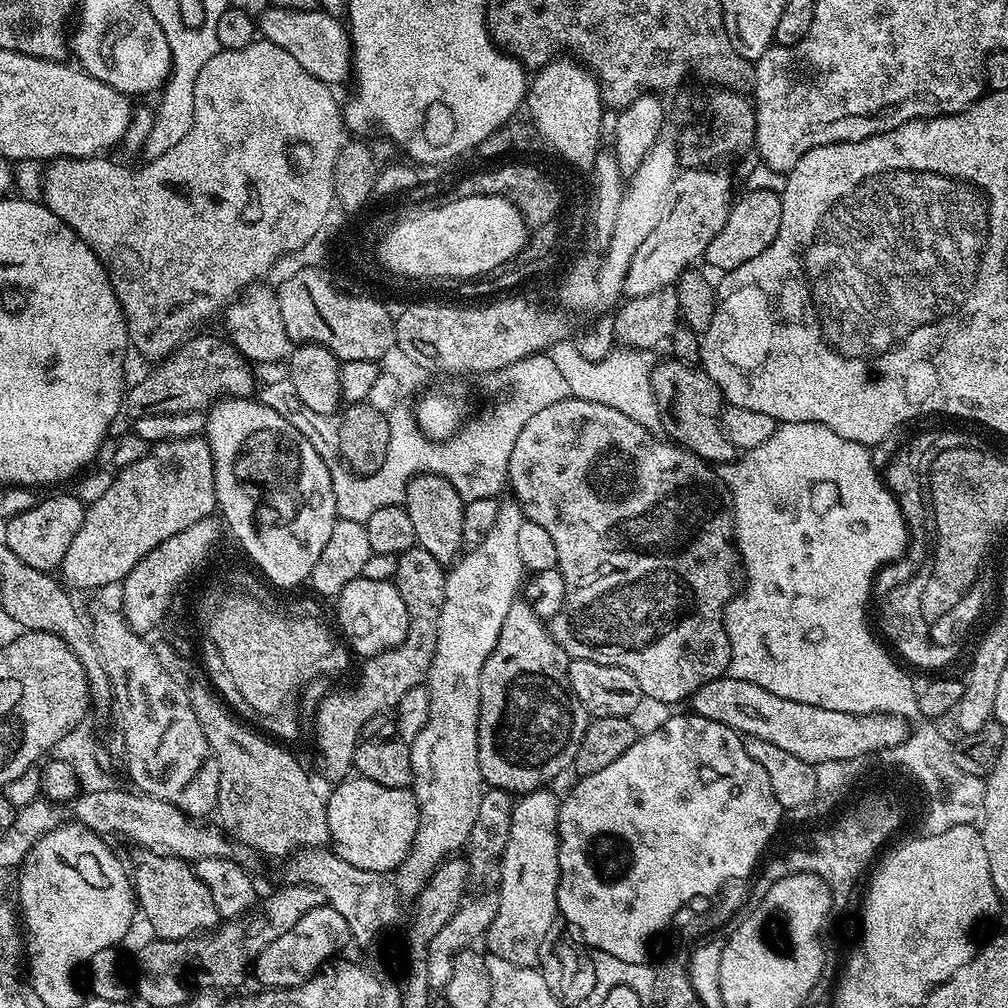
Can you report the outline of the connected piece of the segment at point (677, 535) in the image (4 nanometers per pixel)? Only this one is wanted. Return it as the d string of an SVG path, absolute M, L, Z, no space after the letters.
M571 395L554 406L545 407L523 427L511 451L507 483L516 495L513 496L515 503L520 505L525 520L538 522L538 526L550 533L558 550L558 567L568 581L568 596L562 610L558 610L553 620L547 621L554 642L558 642L571 659L618 666L634 674L643 695L676 706L679 700L687 701L699 687L727 673L730 638L724 625L724 605L737 591L736 579L741 579L742 561L734 543L732 492L721 481L717 469L679 444L667 438L659 440L654 433L652 428L634 422L634 418L626 418L622 410L614 410L614 406L602 406L602 402L580 400Z

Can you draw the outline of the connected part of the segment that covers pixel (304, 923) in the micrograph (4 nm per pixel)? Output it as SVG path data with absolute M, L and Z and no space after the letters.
M325 902L320 908L303 914L302 918L290 930L281 934L274 942L270 942L254 961L254 976L261 980L265 989L298 987L311 976L323 969L329 961L343 950L347 944L353 943L350 926L338 910L334 910Z

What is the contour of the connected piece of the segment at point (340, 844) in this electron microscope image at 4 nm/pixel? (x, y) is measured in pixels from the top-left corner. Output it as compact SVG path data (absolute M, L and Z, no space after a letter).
M363 778L341 780L332 793L327 793L326 818L331 851L358 870L374 870L385 874L400 867L412 850L420 825L420 807L416 793L406 788L378 786Z

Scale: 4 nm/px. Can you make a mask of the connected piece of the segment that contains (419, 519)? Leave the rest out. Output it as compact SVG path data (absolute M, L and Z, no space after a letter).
M416 475L405 492L403 506L410 514L410 522L414 522L417 545L430 550L442 565L451 565L465 547L464 505L458 490L442 476Z

